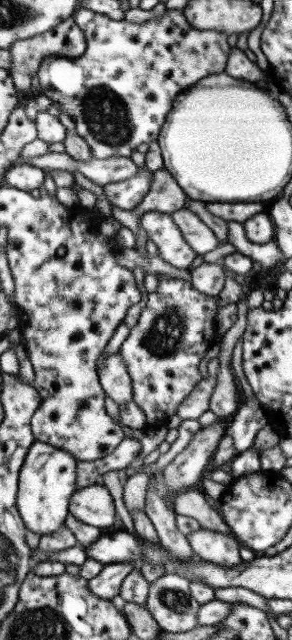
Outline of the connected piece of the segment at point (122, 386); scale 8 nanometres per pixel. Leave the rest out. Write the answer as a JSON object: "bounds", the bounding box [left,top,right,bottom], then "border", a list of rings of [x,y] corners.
{"bounds":[98,351,133,406],"border":[[[119,351],[105,357],[105,364],[99,368],[98,380],[105,395],[119,406],[133,401],[131,376]]]}

